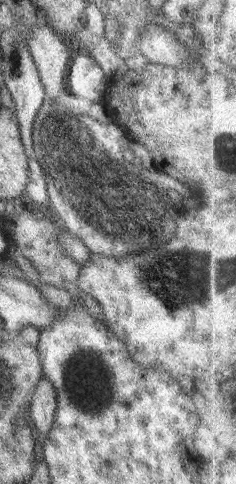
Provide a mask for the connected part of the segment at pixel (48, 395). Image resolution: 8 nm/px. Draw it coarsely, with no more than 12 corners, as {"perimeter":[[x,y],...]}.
{"perimeter":[[42,375],[31,392],[28,419],[47,436],[54,424],[56,389]]}

